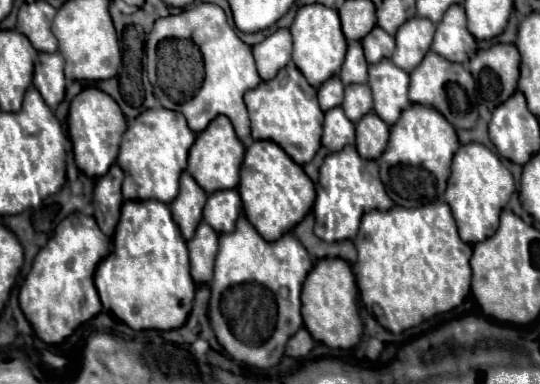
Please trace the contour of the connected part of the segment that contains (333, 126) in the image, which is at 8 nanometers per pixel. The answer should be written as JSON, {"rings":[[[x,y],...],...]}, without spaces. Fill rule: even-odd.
{"rings":[[[334,107],[334,111],[326,111],[322,145],[330,151],[340,151],[346,145],[354,145],[354,123],[344,115],[342,107]]]}

